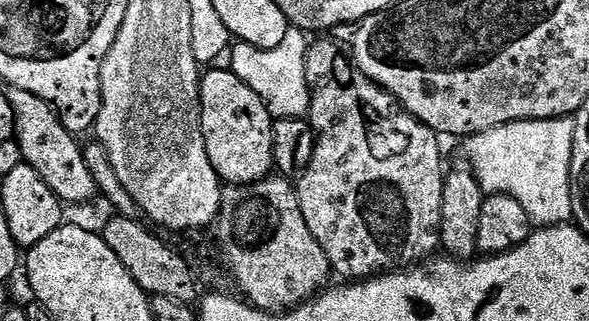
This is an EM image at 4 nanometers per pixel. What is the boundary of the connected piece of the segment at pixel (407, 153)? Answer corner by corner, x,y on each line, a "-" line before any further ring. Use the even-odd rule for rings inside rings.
318,38
306,49
306,77
310,87
310,111
308,119
314,131
314,149
312,160
297,177
296,191
300,202
300,214
304,214
304,222
308,222
308,230
312,230
312,238
320,242
320,250
328,254
328,262
335,273
338,272
350,282
365,280
379,275
383,270
402,270
413,266
427,258
433,257
439,251
440,241
440,202
442,201
442,148
438,133
428,126
424,126
408,110
402,108
402,103
392,94
388,94
376,82
369,80
360,69
354,67
351,57
344,51
343,45
333,38

